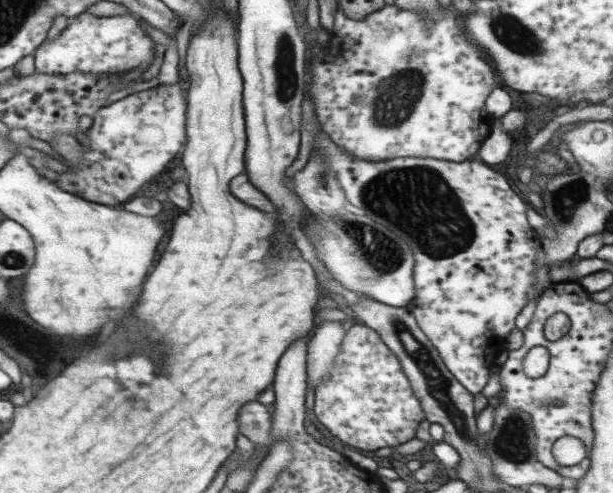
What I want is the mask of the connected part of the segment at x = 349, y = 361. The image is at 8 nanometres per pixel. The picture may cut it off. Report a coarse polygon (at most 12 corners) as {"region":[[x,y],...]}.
{"region":[[354,324],[315,389],[331,435],[365,451],[425,419],[401,362]]}

